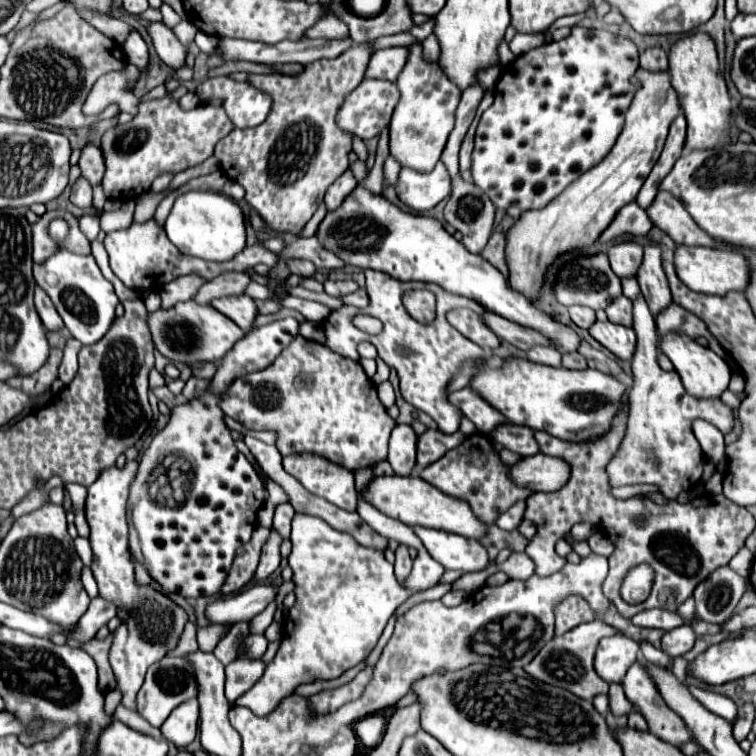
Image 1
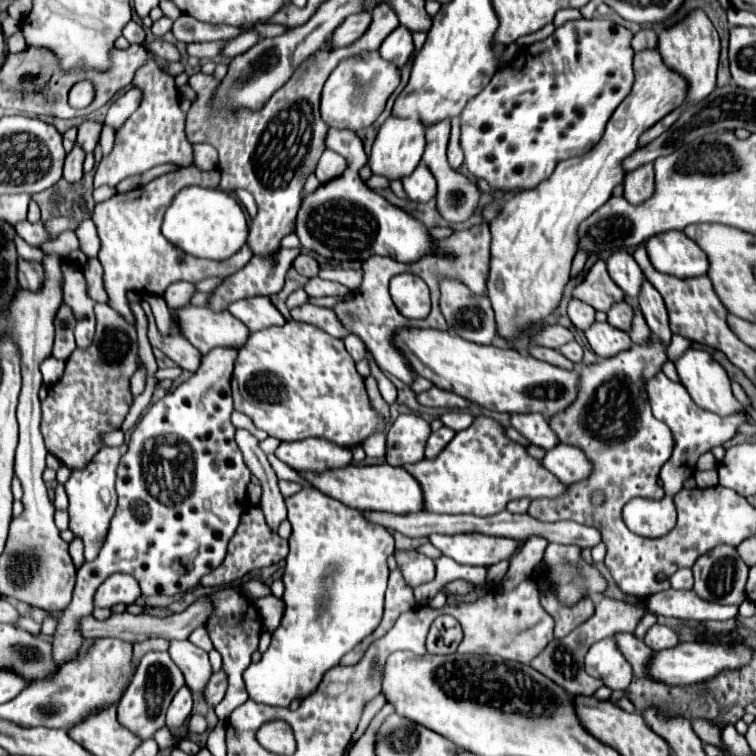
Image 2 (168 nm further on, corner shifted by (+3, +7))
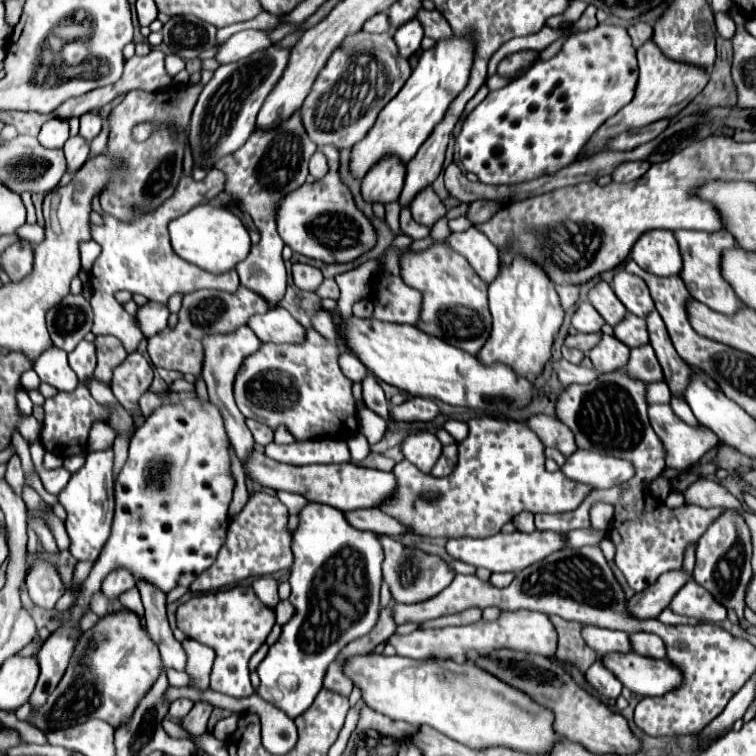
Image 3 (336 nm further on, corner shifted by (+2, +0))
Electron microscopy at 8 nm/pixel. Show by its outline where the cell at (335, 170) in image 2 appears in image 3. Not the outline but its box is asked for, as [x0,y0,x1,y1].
[310,150,328,180]

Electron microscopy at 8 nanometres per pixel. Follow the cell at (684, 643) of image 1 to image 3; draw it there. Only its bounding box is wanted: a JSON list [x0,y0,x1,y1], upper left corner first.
[630,632,666,658]

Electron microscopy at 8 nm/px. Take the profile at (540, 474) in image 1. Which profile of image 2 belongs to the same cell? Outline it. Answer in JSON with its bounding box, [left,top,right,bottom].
[543,443,591,485]

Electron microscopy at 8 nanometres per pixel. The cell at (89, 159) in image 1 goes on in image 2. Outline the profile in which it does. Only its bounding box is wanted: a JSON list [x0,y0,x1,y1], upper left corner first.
[77,119,103,153]

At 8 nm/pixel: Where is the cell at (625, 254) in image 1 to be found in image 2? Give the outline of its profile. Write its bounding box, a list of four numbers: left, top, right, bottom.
[607,249,645,299]

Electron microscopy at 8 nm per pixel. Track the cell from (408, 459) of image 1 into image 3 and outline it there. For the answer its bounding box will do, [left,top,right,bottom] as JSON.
[402,432,442,472]

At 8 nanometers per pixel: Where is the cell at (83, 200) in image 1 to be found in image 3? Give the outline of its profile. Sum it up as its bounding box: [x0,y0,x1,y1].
[64,136,90,172]

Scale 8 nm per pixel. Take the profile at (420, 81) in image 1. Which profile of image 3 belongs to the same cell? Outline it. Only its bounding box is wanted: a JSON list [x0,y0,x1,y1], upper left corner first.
[362,156,406,202]

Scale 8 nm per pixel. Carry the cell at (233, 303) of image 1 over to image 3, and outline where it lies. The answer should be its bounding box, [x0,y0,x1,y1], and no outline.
[248,306,304,344]

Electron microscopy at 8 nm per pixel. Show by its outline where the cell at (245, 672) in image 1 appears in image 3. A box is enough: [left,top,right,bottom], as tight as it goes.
[182,702,212,734]

